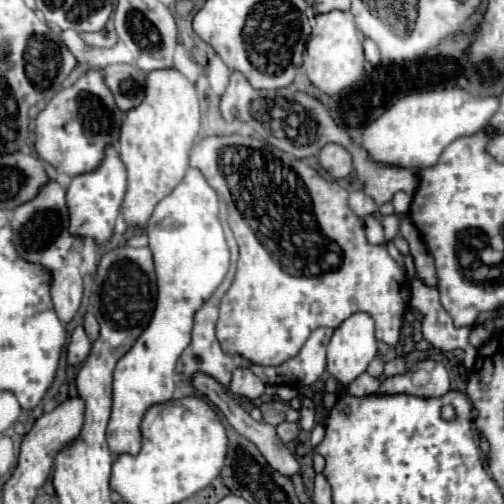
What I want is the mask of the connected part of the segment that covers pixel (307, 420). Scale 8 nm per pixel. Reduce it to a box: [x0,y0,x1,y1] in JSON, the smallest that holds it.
[299,398,316,431]

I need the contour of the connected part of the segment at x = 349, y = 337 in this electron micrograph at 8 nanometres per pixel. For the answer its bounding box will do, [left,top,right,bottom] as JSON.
[327,313,377,393]

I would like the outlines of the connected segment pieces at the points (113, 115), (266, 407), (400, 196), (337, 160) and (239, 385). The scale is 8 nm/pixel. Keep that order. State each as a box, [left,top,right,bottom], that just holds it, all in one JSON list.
[[35,71,123,177],[261,399,299,425],[393,193,411,213],[319,143,353,179],[229,369,265,399]]

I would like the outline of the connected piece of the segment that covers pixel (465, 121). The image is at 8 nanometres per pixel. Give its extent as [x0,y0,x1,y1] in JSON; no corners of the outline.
[361,87,499,169]

